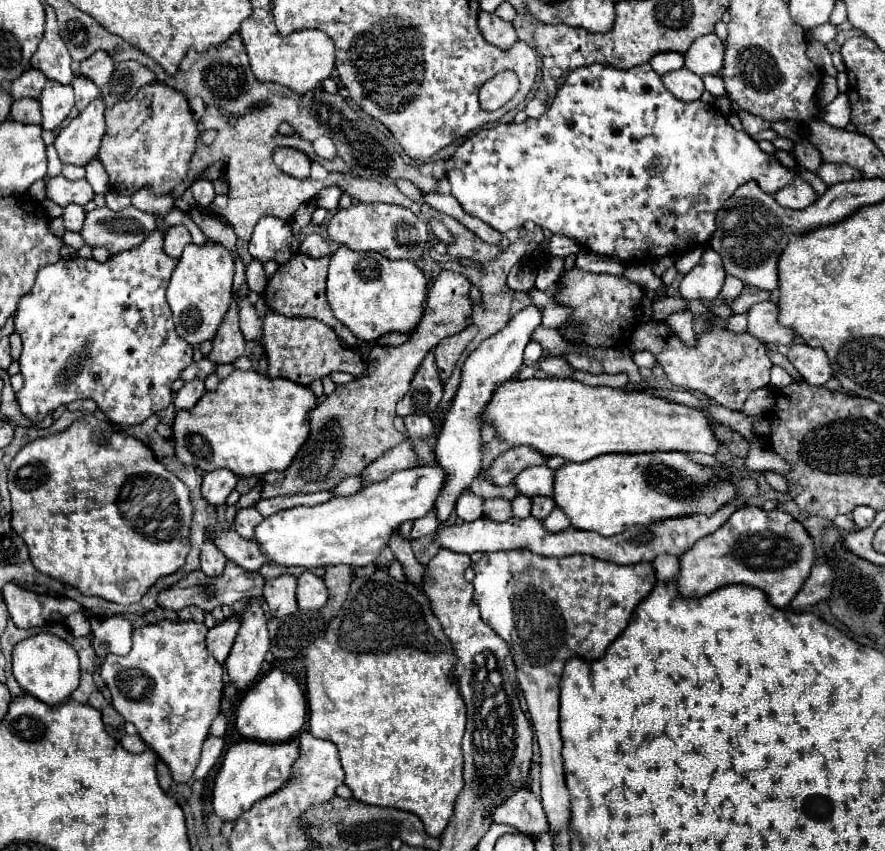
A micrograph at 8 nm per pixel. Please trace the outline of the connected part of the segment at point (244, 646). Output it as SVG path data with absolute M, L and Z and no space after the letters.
M253 599L247 613L241 617L241 629L225 661L229 679L235 683L237 693L247 691L247 687L251 687L257 681L267 651L269 651L267 619L263 615L261 603Z

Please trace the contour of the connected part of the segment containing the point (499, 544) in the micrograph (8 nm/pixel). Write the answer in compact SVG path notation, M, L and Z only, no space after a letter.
M749 477L741 479L741 481L735 481L735 487L737 487L737 499L729 501L725 507L721 507L711 517L693 515L693 517L685 517L685 519L667 519L667 521L659 521L659 523L653 523L653 525L633 527L631 533L619 533L619 535L613 535L613 537L599 537L599 533L579 531L575 527L567 527L559 533L553 533L553 531L545 529L539 519L529 515L527 519L513 519L511 517L505 523L493 521L489 517L481 517L481 519L463 523L461 527L457 527L457 525L443 527L441 525L439 531L437 531L437 543L445 549L451 549L451 551L457 551L457 553L467 553L467 555L471 555L473 551L487 553L487 551L501 551L501 549L529 549L529 551L533 551L537 555L545 555L545 557L567 557L567 555L575 555L575 553L585 553L585 555L591 555L595 559L613 561L617 565L651 563L661 553L671 553L675 557L683 555L687 549L693 547L693 543L697 539L717 531L731 517L733 511L743 507L747 503L747 499L757 493L757 483Z

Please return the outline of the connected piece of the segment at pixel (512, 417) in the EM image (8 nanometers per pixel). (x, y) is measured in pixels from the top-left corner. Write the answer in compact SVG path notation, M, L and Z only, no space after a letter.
M511 379L503 383L493 395L491 403L483 413L485 423L493 423L497 437L511 447L533 445L543 455L559 455L565 461L589 461L601 453L651 453L651 451L697 451L715 455L721 441L715 437L713 427L705 415L669 399L663 399L647 389L613 389L613 387L591 387L573 379Z

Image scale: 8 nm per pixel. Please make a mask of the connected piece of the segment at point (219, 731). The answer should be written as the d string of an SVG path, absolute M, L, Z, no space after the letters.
M219 712L219 715L213 720L209 734L217 737L224 736L228 727L228 720L223 715L223 713Z

